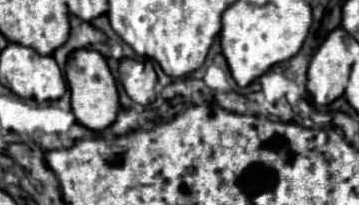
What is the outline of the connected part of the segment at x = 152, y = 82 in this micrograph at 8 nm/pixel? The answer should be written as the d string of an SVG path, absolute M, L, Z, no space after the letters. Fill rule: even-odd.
M123 58L119 64L119 80L133 102L151 104L155 100L157 74L149 60L139 62L133 58Z

